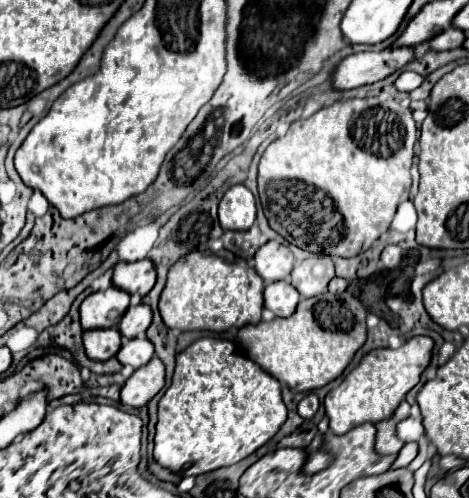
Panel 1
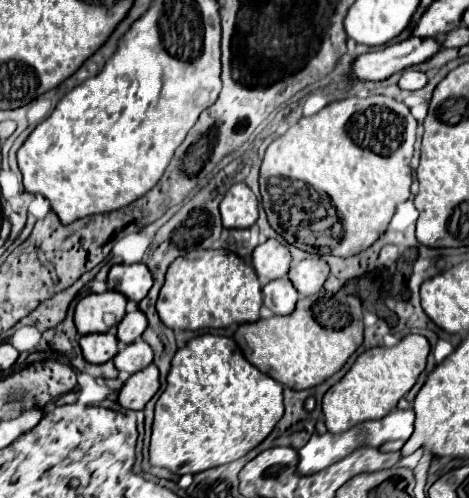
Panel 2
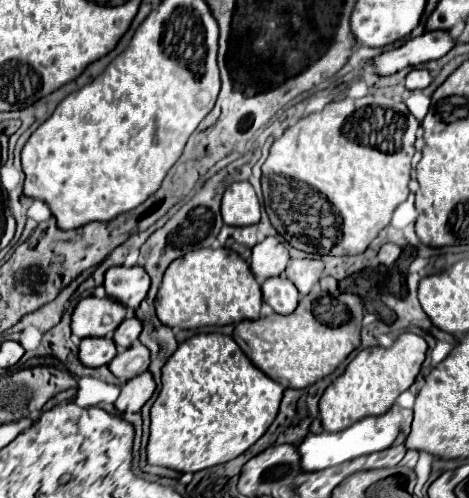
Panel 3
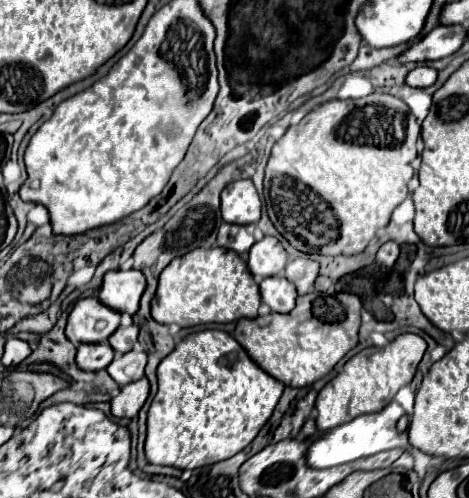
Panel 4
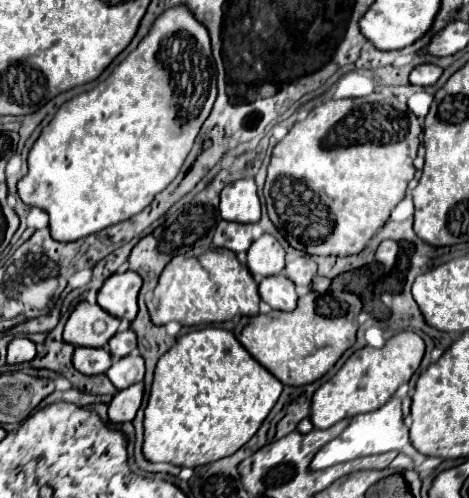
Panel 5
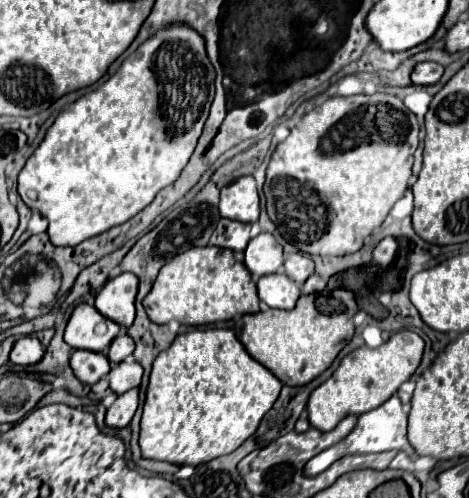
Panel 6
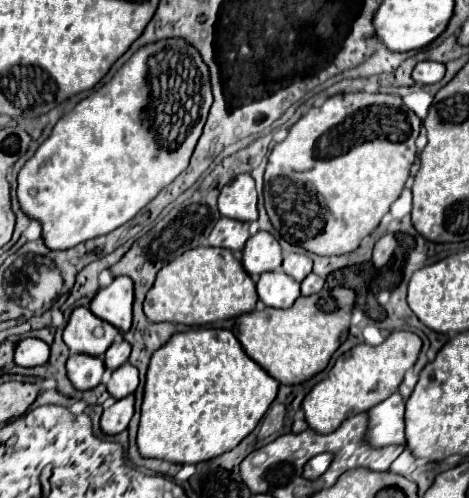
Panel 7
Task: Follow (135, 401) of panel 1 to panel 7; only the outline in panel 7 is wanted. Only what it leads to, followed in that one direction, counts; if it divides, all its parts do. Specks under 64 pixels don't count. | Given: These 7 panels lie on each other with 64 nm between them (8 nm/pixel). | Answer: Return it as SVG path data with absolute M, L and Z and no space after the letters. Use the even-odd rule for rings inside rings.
M126 396L124 400L116 400L110 408L102 412L100 428L104 434L114 436L128 428L128 422L134 414L134 396Z

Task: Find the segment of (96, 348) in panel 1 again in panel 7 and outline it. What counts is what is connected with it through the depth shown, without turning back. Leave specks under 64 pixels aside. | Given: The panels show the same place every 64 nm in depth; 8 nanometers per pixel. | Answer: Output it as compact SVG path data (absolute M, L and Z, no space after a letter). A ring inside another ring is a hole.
M72 354L66 362L68 380L76 390L92 390L100 384L104 374L104 360L96 356L76 356Z

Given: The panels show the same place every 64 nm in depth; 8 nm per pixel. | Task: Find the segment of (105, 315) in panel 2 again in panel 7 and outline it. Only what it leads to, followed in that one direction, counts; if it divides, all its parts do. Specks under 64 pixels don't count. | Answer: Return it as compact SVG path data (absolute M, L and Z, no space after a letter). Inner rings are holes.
M80 306L72 312L64 328L64 342L76 354L102 356L114 342L118 330L96 318L88 308Z

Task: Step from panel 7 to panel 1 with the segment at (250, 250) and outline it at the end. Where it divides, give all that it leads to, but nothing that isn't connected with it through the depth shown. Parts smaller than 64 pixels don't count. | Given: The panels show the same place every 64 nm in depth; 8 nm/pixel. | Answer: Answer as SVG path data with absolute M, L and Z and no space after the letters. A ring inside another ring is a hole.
M268 240L264 246L258 248L254 256L254 268L262 276L266 286L278 280L288 280L292 272L292 262L292 252L276 240Z

